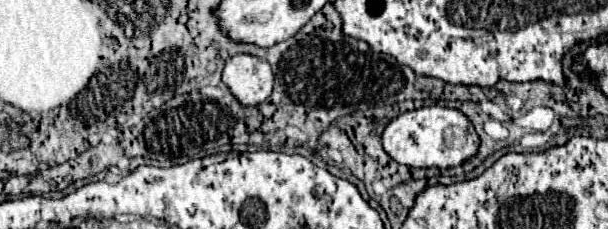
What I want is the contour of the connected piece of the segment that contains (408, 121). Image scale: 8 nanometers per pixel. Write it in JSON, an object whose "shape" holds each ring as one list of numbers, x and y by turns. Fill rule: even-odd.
{"shape":[[432,105,416,111,406,111,390,121,382,133,382,145,386,153,402,165,448,169,470,161,478,153,480,137,474,131,474,125,458,109]]}

